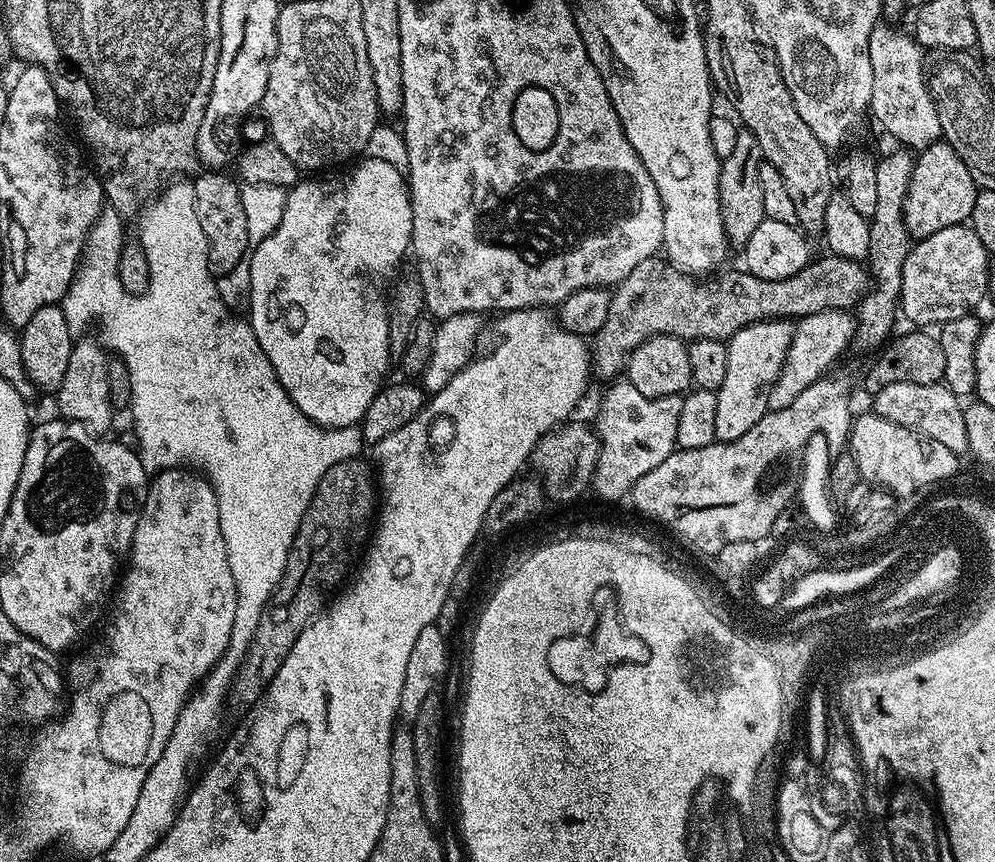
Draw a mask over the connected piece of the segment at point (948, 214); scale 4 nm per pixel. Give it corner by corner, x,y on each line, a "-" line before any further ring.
949,147
943,149
944,156
928,156
932,154
924,154
924,156
915,161
912,165
912,177
910,178
910,190
906,194
906,202
904,203
904,221
906,222
906,230
908,231
909,237
915,238
916,240
924,240
930,234
938,234
938,230
946,230
946,226
954,226
955,224
965,223
971,217
972,211
974,210
974,202
976,201
976,193
978,191
975,182
972,180
972,171
967,168
962,162
962,158
958,158
958,154
955,150

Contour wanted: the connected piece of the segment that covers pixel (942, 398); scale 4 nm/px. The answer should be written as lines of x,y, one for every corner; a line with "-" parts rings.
890,382
882,390
874,393
871,411
877,416
886,418
898,426
906,426
926,438
934,438
946,446
946,450
956,451
959,454
968,452
966,438
965,405
961,397
953,394
947,384
931,384
918,386
918,382

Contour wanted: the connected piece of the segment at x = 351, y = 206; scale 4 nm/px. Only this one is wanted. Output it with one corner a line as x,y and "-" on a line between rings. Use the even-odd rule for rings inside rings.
367,158
361,159
357,168
349,170
345,176
336,176
333,180
307,180
301,179
287,193
285,210
281,222
277,229
270,233
264,240
255,245
251,253
252,262
246,270
247,283
250,285
250,300
252,296
252,316
250,323
266,358
271,362
272,369
280,380
280,385
287,390
288,397
294,401
313,422
319,424
321,428
349,428
361,423
374,398
380,393
380,389
385,387
386,379
384,375
388,372
390,364
388,347
388,320
389,313
382,307
372,308
372,304
367,300
368,296
368,276
376,276
379,272
388,272
403,256
404,251
409,251
412,243
412,197
405,176
399,172
390,162
378,162

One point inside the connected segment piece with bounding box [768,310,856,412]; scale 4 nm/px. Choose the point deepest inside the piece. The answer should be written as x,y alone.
818,340

